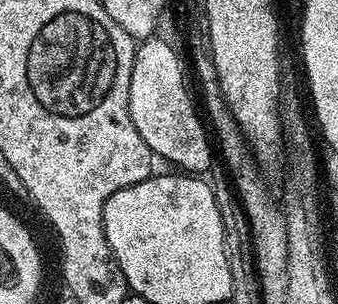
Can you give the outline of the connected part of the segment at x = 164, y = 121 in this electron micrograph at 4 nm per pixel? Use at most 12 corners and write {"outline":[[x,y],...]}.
{"outline":[[135,49],[132,124],[161,161],[202,176],[212,142],[180,54]]}

